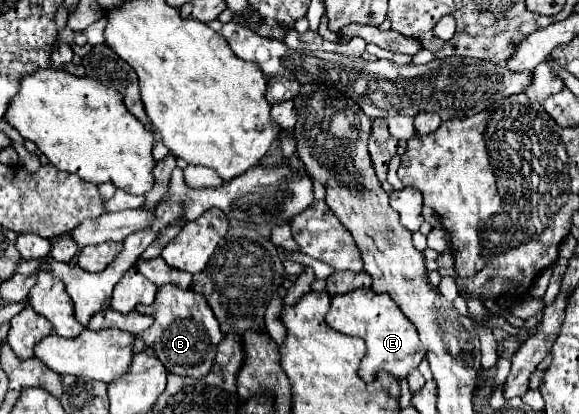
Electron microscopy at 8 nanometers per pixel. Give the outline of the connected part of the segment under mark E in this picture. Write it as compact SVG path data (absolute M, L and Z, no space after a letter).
M359 288L333 296L331 310L327 312L327 324L341 334L365 340L367 354L361 360L359 376L367 382L381 370L391 372L397 380L401 380L411 368L417 368L425 356L413 322L405 318L405 314L395 306L395 302L391 302L391 298L387 298L387 294L375 294L371 288Z

